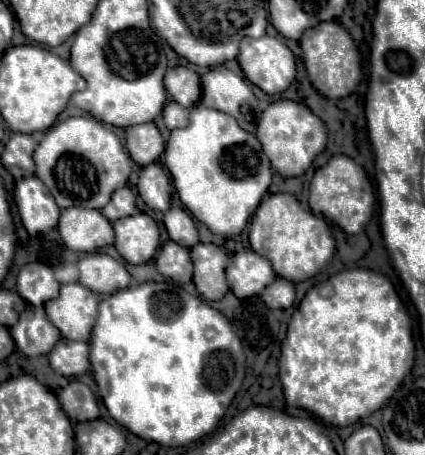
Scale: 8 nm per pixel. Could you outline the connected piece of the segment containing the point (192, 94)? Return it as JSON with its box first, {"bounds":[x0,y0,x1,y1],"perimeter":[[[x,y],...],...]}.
{"bounds":[164,66,200,108],"perimeter":[[[186,66],[168,68],[164,76],[164,86],[168,94],[186,108],[194,106],[200,100],[200,76]]]}

